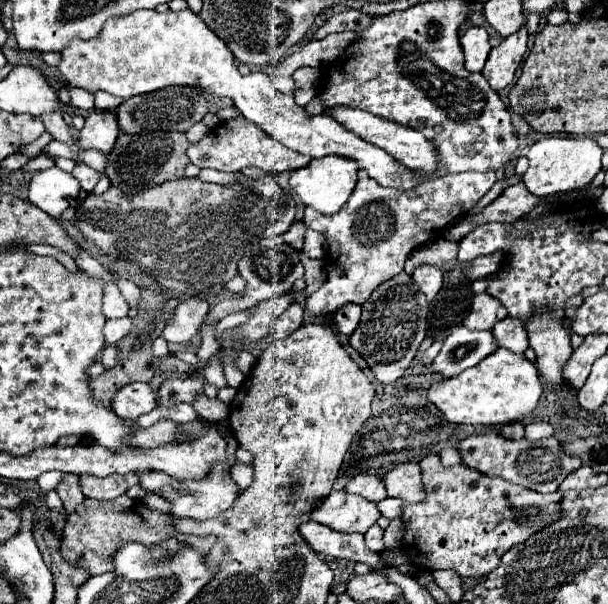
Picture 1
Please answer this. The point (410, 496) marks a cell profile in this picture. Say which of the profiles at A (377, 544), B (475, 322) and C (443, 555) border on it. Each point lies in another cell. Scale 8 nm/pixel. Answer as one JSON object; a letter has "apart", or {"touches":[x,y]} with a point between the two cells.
{"A":"apart","B":"apart","C":{"touches":[423,488]}}

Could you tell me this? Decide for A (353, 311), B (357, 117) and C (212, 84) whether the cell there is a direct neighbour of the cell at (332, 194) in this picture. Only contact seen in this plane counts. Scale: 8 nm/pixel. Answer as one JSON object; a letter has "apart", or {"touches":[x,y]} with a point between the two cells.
{"A":"apart","B":"apart","C":{"touches":[340,156]}}

